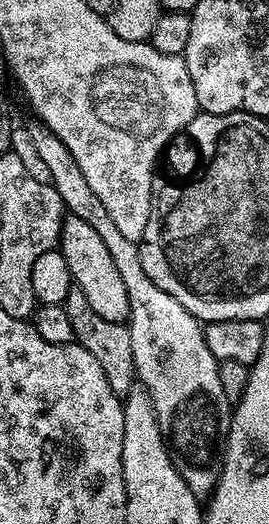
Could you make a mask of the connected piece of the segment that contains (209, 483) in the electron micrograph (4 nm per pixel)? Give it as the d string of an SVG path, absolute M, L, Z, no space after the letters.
M40 122L30 123L28 130L38 154L51 169L53 189L59 198L63 198L68 215L83 218L83 222L89 223L99 233L99 239L106 244L123 277L129 299L127 327L131 334L131 354L135 358L137 380L151 398L175 470L179 470L183 482L191 486L196 496L208 497L216 488L221 473L231 401L227 394L223 394L223 386L219 383L219 362L215 354L207 350L202 321L196 320L182 304L171 298L171 294L167 294L167 290L159 290L159 286L147 278L138 241L126 238L119 226L115 226L111 214L107 214L103 202L99 202L95 190L91 190L87 178L83 178L83 170L79 170L79 162L75 162L71 150L67 150L57 135Z

